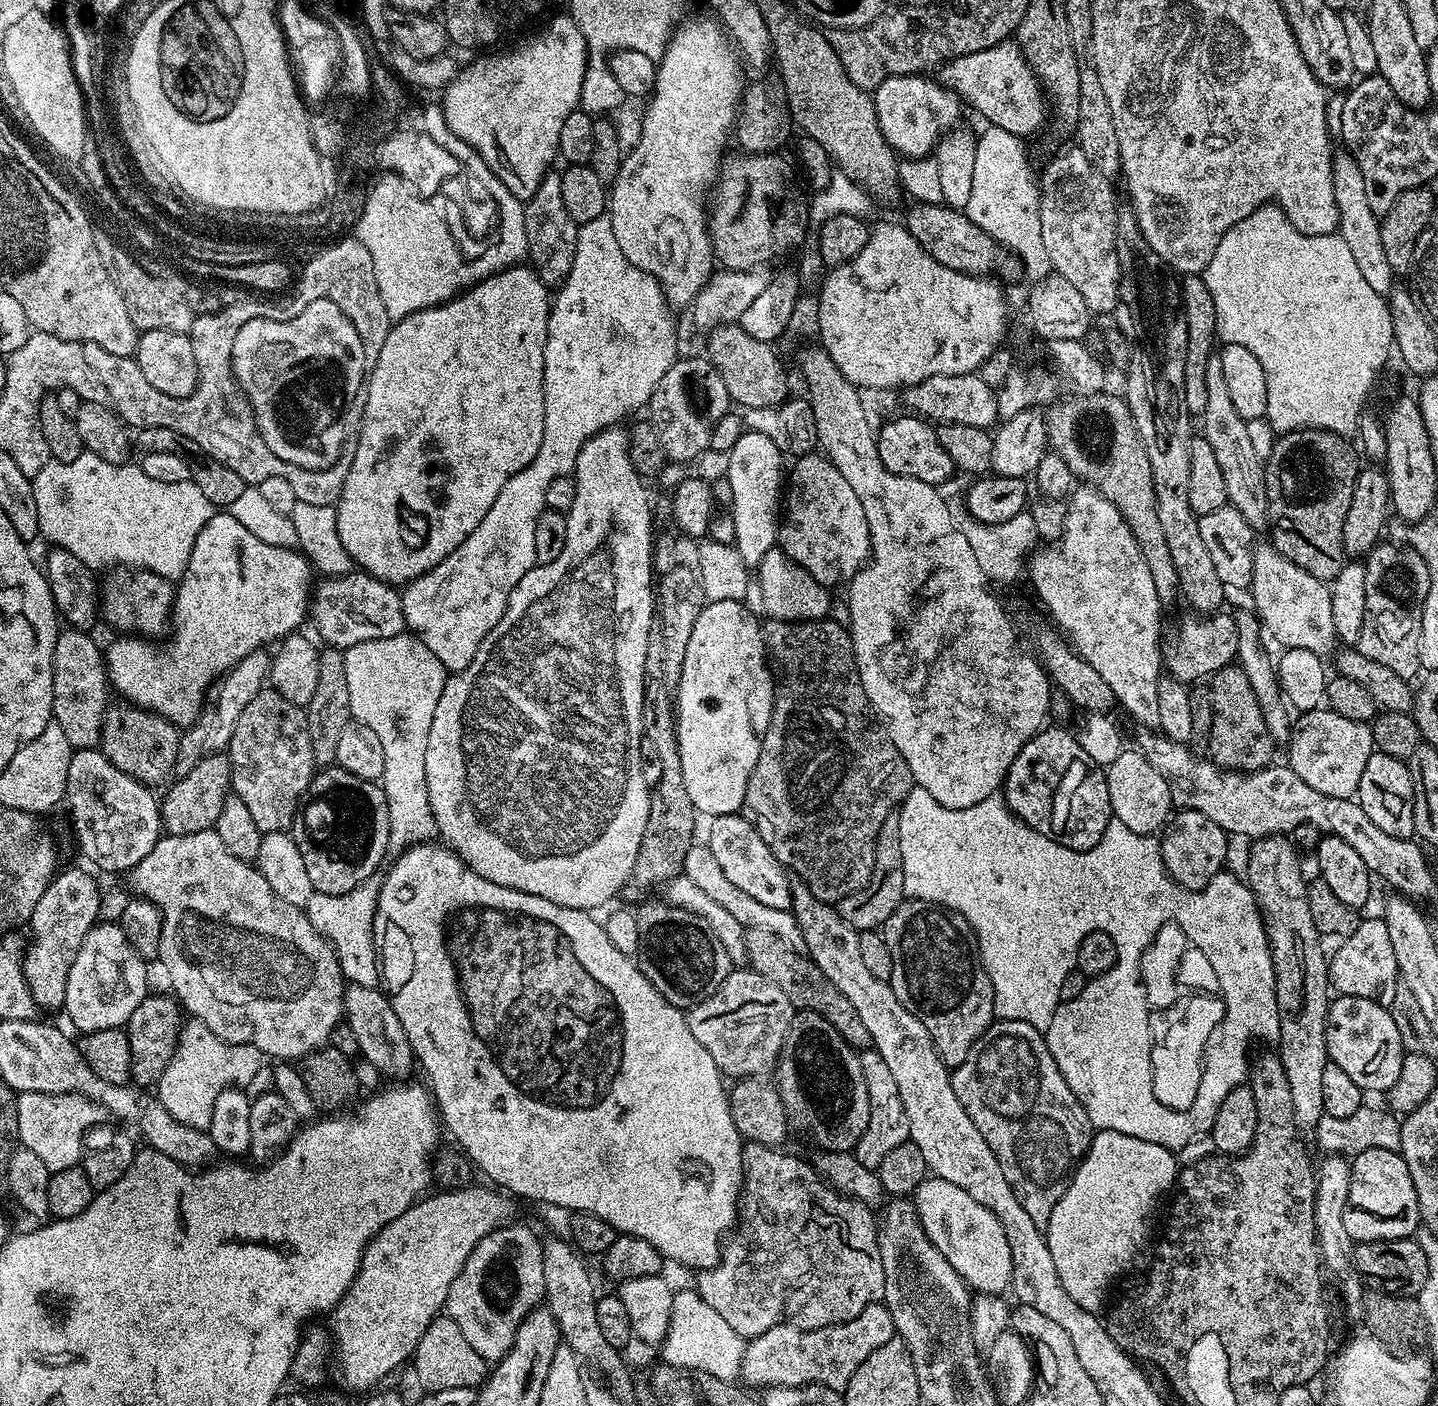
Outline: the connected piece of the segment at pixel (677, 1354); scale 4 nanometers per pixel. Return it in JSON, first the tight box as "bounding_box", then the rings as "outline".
{"bounding_box":[662,1291,745,1381],"outline":[[[677,1291],[670,1310],[669,1330],[662,1343],[663,1363],[673,1364],[683,1370],[705,1372],[714,1378],[735,1381],[740,1375],[740,1363],[744,1357],[745,1337],[730,1327],[722,1319],[722,1314],[714,1306],[706,1306],[699,1292]]]}

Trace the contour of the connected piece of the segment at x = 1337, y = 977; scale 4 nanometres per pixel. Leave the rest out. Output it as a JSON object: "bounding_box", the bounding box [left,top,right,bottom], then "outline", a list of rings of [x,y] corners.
{"bounding_box":[1328,919,1400,1006],"outline":[[[1361,919],[1354,932],[1336,945],[1336,953],[1333,956],[1331,953],[1328,960],[1331,987],[1342,996],[1370,998],[1379,1004],[1391,1006],[1400,972],[1398,962],[1395,961],[1393,943],[1390,942],[1390,931],[1383,919]]]}

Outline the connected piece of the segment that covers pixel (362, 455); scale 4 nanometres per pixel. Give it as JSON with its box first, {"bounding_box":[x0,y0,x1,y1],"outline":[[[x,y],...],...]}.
{"bounding_box":[335,266,550,586],"outline":[[[513,266],[494,276],[487,276],[463,294],[445,303],[437,304],[434,308],[424,308],[421,312],[410,314],[404,320],[395,321],[391,325],[389,337],[383,343],[382,354],[366,380],[360,437],[356,440],[356,453],[350,456],[346,482],[335,505],[342,546],[346,546],[357,569],[393,586],[407,586],[419,576],[425,576],[438,567],[475,530],[478,522],[486,518],[486,510],[494,506],[498,490],[502,490],[502,486],[506,486],[506,482],[510,482],[510,478],[514,478],[514,474],[518,474],[518,470],[526,467],[534,454],[538,454],[544,429],[544,347],[548,337],[549,311],[550,289],[541,282],[531,267]]]}

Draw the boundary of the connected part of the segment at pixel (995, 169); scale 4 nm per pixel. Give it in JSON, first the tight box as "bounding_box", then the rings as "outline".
{"bounding_box":[964,125,1053,281],"outline":[[[987,125],[985,129],[977,137],[974,168],[971,174],[972,188],[970,188],[970,198],[964,213],[976,226],[986,230],[991,237],[1020,257],[1024,263],[1025,277],[1030,278],[1029,281],[1038,281],[1049,275],[1053,271],[1053,266],[1042,237],[1040,192],[1036,174],[1033,174],[1030,168],[1026,152],[1021,145],[1023,144],[1021,137],[992,125]]]}

